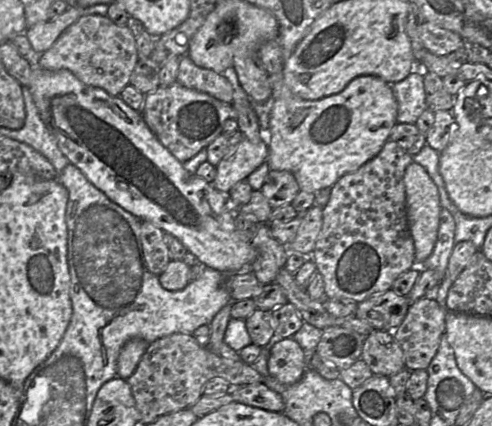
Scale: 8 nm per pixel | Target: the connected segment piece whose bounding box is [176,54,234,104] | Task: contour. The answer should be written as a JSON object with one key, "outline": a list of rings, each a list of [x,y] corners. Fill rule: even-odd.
{"outline":[[[187,54],[180,57],[176,82],[186,88],[206,93],[227,104],[233,102],[232,83],[222,74],[196,66]]]}

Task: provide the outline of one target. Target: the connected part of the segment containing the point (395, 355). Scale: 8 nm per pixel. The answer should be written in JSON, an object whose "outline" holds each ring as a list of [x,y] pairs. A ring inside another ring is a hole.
{"outline":[[[372,330],[364,342],[361,359],[373,374],[386,377],[406,368],[402,349],[389,331]]]}

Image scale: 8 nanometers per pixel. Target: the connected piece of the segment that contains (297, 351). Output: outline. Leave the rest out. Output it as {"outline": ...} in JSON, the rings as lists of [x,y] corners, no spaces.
{"outline":[[[292,338],[276,342],[269,352],[268,371],[284,385],[299,381],[306,371],[304,353],[300,345]]]}

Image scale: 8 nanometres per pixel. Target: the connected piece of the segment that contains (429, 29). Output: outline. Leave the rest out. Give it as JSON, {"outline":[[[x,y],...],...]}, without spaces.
{"outline":[[[427,21],[420,25],[419,36],[425,49],[437,56],[447,56],[468,45],[457,33]]]}

